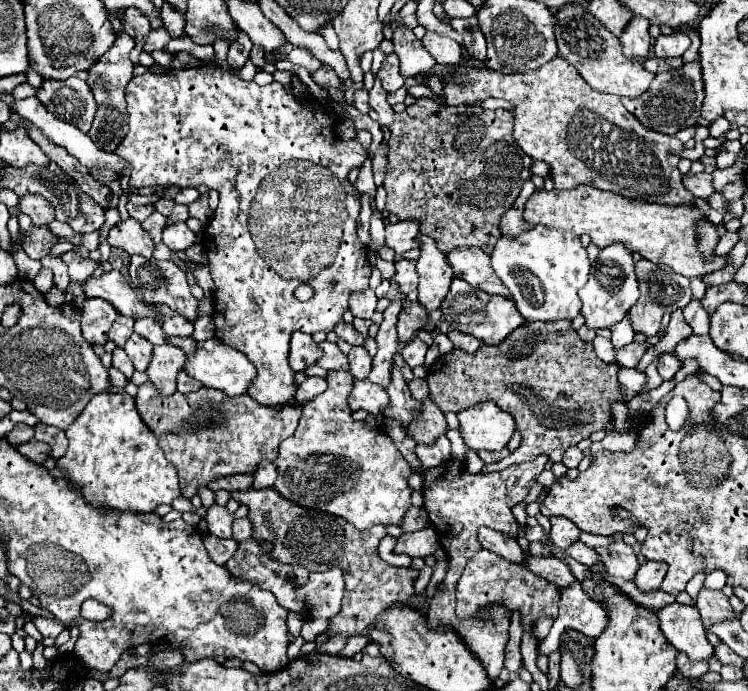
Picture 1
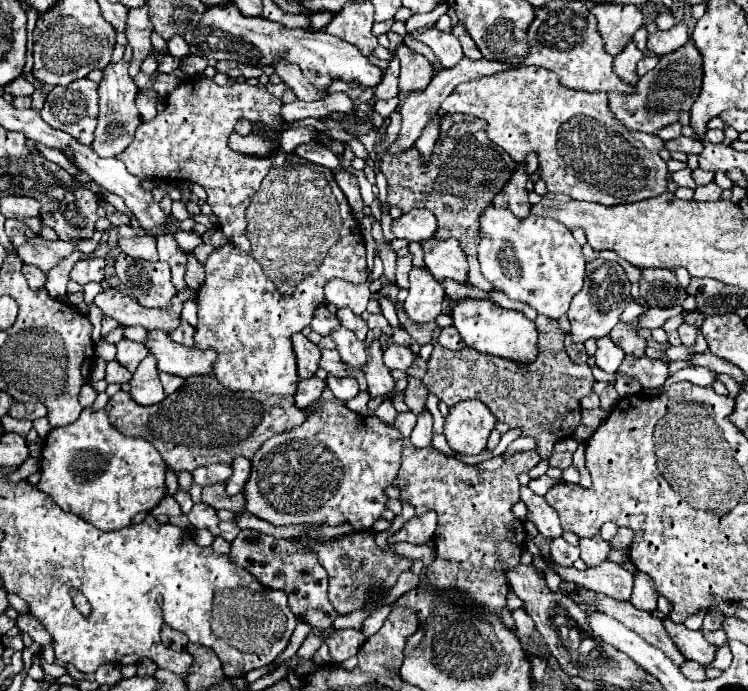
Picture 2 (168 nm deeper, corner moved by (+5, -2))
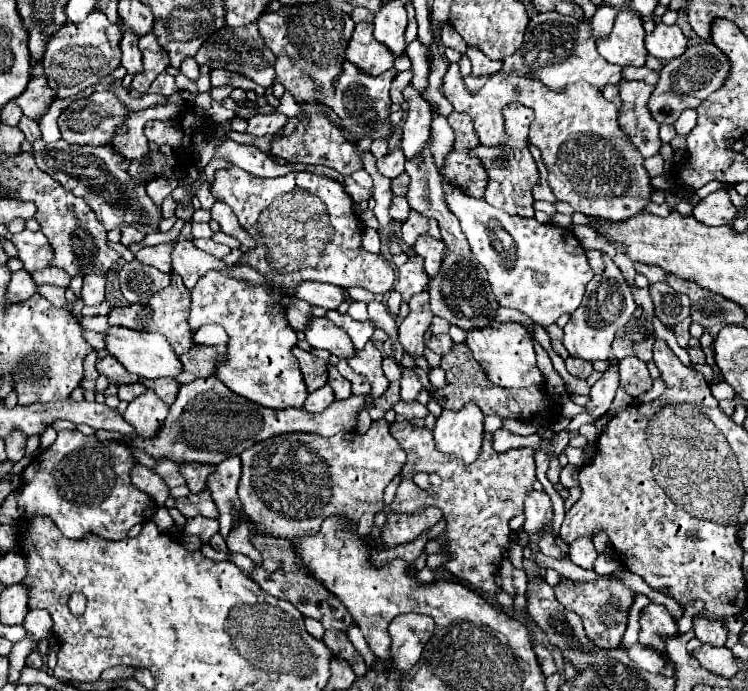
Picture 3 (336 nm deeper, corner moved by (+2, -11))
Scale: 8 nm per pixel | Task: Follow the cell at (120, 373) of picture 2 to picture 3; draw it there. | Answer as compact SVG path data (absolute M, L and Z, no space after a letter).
M125 384L125 386L119 386L119 398L121 400L127 400L131 402L135 396L139 396L143 392L143 384Z

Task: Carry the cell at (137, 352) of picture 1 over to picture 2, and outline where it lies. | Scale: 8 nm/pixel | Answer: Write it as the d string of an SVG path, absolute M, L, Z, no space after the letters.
M122 339L122 341L116 343L116 361L118 361L120 365L124 365L130 373L136 371L138 363L140 363L146 355L148 355L148 353L144 351L144 345L142 345L142 343L126 341L126 339Z

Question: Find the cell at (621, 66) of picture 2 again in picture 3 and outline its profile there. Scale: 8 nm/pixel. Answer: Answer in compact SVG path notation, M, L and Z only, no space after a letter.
M621 80L619 94L623 100L623 110L619 112L619 124L629 134L629 140L639 148L643 158L659 152L659 124L651 118L647 110L647 100L653 86L639 80Z

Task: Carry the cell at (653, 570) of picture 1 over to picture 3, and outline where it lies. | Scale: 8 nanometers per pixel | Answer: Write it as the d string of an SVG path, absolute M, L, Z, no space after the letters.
M653 602L647 604L641 612L639 624L641 624L639 642L655 648L657 652L663 652L663 642L659 640L659 636L675 636L677 634L673 616L661 604L653 604Z

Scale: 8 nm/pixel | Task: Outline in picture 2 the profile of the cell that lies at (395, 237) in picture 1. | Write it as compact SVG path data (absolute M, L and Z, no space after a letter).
M410 209L402 217L392 221L392 231L398 239L406 241L422 241L434 237L438 221L428 209Z

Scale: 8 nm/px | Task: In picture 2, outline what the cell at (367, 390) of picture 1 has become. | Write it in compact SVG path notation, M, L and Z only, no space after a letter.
M328 375L326 379L330 391L334 393L336 399L340 401L350 401L352 397L358 395L358 381L354 377L334 377L334 375Z

